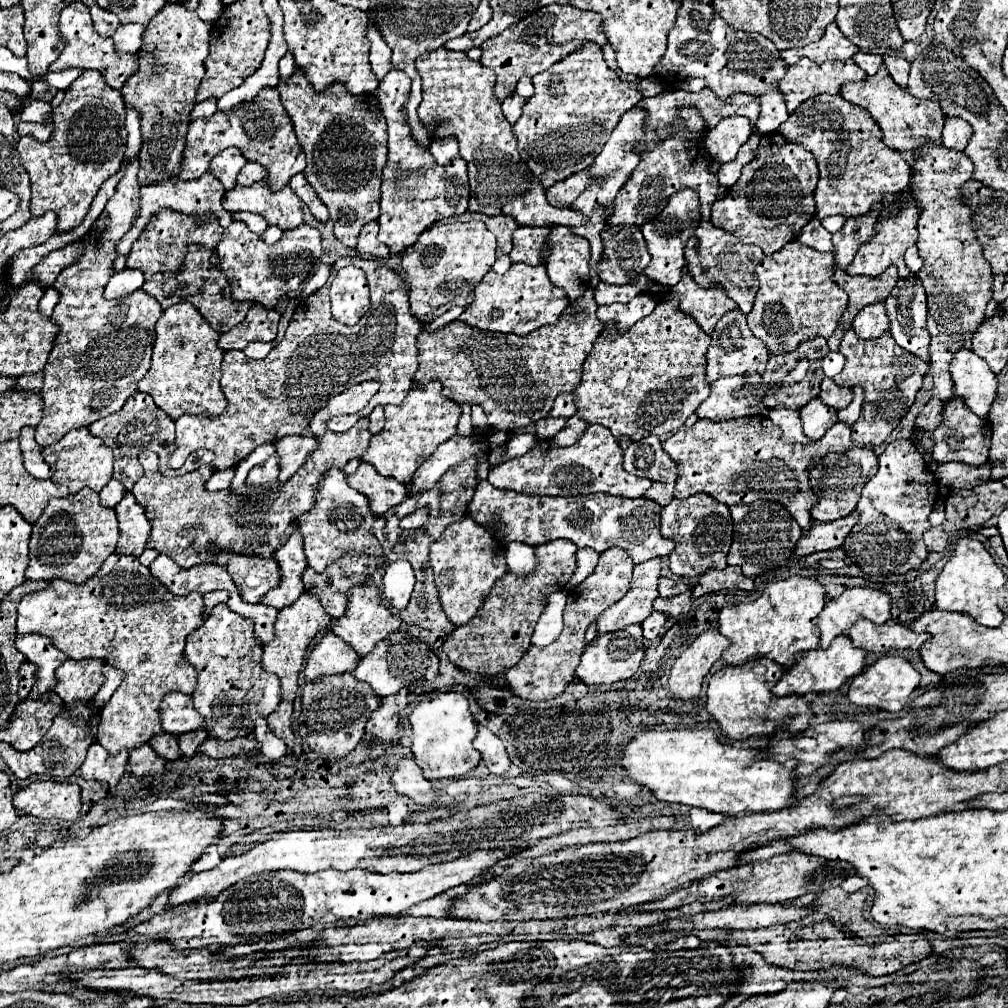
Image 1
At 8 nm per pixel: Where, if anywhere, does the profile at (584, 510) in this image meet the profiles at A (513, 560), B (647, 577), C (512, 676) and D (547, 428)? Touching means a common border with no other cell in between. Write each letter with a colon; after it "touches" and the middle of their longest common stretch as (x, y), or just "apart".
A: touches (521, 542)
B: touches (648, 560)
C: touches (623, 550)
D: apart

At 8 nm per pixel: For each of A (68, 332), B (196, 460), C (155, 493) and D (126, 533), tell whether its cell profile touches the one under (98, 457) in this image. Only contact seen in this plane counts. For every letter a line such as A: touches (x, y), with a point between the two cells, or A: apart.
A: touches (63, 436)
B: touches (107, 446)
C: apart
D: apart

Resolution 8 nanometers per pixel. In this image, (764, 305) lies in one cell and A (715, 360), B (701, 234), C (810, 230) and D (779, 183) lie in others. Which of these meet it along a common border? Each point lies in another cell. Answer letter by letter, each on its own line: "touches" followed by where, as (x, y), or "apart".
A: touches (756, 336)
B: touches (758, 285)
C: touches (813, 247)
D: touches (779, 250)

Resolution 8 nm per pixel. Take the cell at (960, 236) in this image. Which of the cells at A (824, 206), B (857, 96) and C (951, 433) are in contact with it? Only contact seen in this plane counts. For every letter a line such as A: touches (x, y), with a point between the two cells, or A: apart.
A: touches (910, 177)
B: touches (926, 144)
C: touches (939, 425)

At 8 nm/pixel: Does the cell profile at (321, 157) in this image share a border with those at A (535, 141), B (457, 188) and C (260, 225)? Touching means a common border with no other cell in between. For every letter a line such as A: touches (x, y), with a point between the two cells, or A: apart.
A: apart
B: touches (386, 154)
C: apart

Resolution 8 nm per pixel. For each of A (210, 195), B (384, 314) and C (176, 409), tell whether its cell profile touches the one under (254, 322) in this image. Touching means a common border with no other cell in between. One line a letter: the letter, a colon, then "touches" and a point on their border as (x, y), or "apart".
A: apart
B: touches (233, 349)
C: touches (219, 346)

